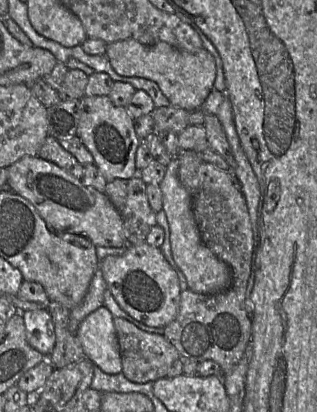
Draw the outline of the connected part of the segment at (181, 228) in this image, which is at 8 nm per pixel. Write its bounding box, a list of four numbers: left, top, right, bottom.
[159,158,232,294]

